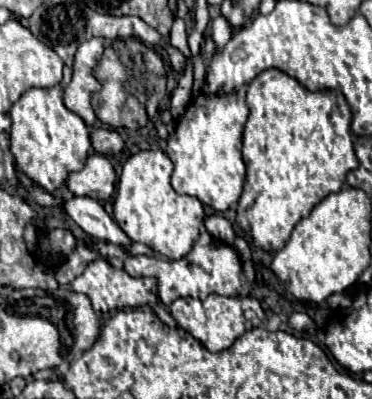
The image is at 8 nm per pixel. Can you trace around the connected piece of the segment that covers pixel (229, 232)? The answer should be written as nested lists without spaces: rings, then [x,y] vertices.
[[[221,215],[206,216],[204,225],[215,238],[232,244],[236,238],[233,225]]]

